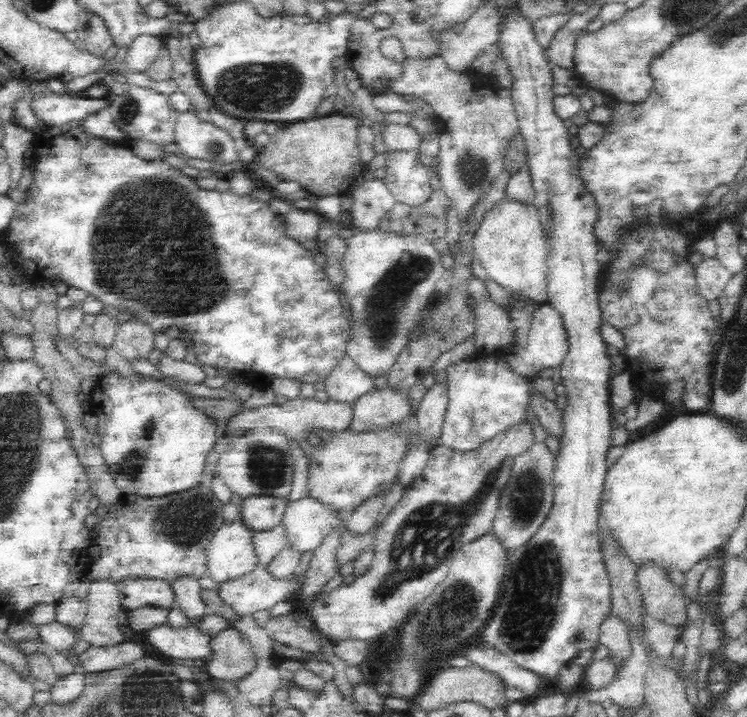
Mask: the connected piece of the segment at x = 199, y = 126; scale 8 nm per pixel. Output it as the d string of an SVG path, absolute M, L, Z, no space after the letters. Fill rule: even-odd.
M192 110L178 113L174 142L186 157L218 158L228 163L239 160L232 137L214 122L200 120Z

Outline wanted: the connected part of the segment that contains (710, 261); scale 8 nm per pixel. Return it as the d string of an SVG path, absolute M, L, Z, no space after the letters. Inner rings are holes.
M708 256L693 266L700 295L707 301L717 299L731 272L714 256Z

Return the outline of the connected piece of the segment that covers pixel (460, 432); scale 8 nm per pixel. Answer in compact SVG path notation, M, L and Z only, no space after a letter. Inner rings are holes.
M495 354L450 365L445 373L449 378L449 404L440 424L439 445L457 451L478 449L530 413L526 378L512 373Z

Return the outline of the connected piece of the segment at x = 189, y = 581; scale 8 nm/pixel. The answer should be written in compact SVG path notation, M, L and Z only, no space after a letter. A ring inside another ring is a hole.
M184 576L171 585L175 592L178 610L188 620L188 624L198 625L206 618L206 603L202 600L202 585L193 578Z

